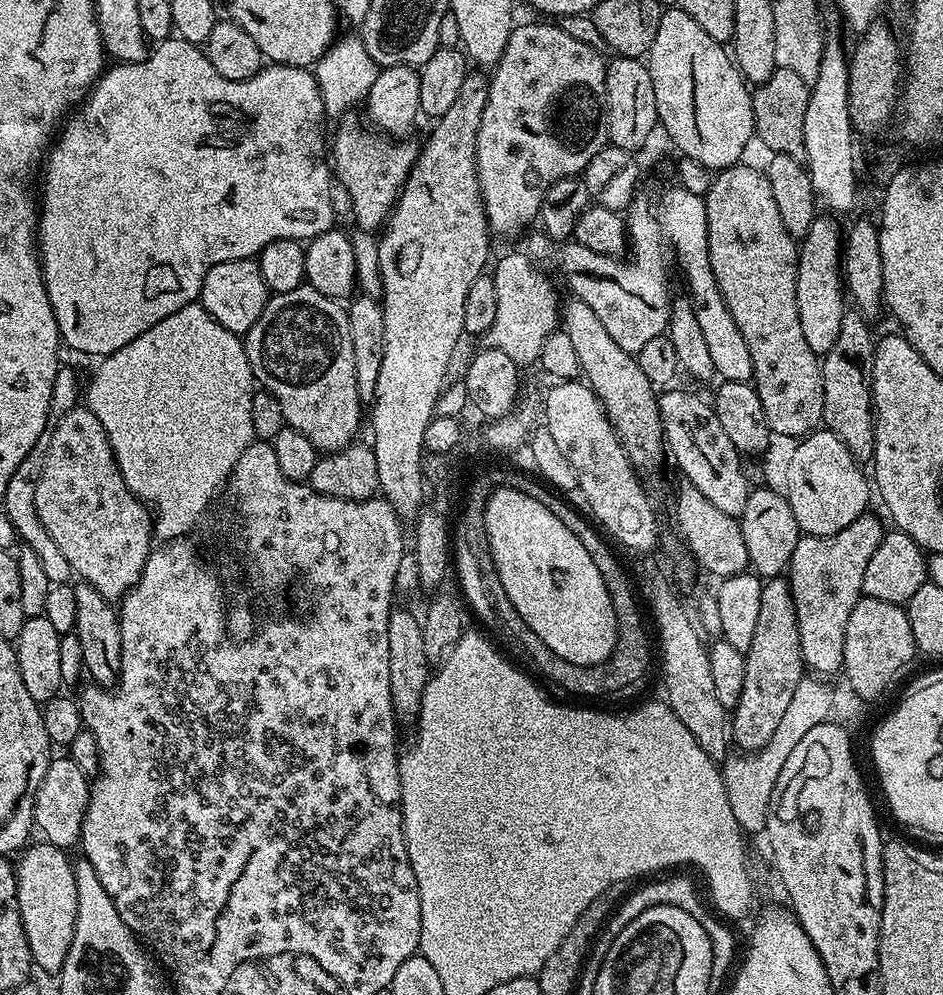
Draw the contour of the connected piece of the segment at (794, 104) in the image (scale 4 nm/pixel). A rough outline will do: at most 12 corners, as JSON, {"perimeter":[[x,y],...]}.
{"perimeter":[[777,67],[752,92],[769,153],[806,161],[810,85]]}

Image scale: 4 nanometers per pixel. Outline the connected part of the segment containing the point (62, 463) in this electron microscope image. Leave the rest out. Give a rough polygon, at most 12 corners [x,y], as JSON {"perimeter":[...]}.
{"perimeter":[[89,408],[50,432],[34,490],[102,598],[140,581],[154,517]]}

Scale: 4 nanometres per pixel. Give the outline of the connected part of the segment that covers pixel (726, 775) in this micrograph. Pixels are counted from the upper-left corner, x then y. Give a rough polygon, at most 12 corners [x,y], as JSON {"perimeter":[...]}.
{"perimeter":[[781,717],[761,750],[730,754],[720,769],[745,833],[767,829],[778,774],[801,740]]}

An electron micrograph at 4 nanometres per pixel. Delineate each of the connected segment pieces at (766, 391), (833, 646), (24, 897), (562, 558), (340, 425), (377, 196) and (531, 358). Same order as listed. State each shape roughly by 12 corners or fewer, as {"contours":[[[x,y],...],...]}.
{"contours":[[[747,162],[703,197],[710,270],[769,433],[821,427],[800,249]],[[886,525],[801,535],[786,569],[805,669],[844,667],[846,622]],[[63,848],[15,861],[32,963],[59,974],[74,942],[78,886]],[[529,493],[484,504],[520,620],[594,667],[619,640],[589,551]],[[269,295],[243,337],[255,383],[320,454],[357,439],[348,313]],[[342,125],[330,160],[355,227],[392,215],[416,165],[411,139]],[[523,251],[491,273],[498,286],[485,348],[539,361],[562,308]]]}

